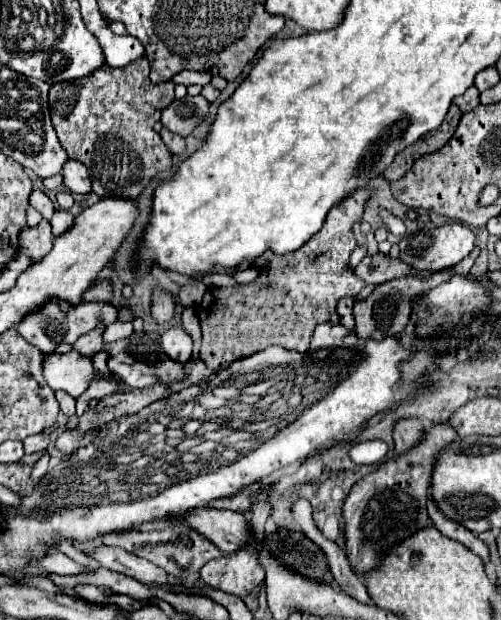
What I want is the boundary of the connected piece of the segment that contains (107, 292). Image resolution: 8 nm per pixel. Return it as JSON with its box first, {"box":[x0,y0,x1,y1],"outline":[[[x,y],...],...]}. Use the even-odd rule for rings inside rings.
{"box":[83,280,113,302],"outline":[[[97,280],[85,294],[83,294],[83,300],[99,300],[99,302],[105,302],[105,300],[111,300],[113,296],[113,282],[111,280]]]}

